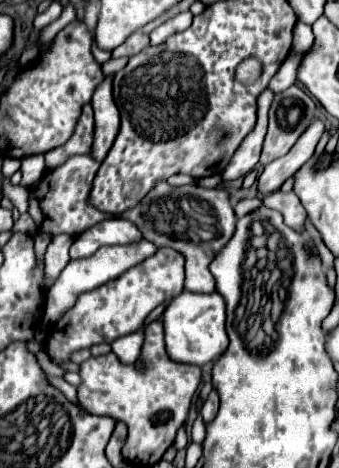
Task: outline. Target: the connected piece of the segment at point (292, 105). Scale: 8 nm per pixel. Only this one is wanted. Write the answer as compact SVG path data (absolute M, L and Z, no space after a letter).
M290 86L276 94L268 112L268 132L262 144L260 164L266 166L278 156L284 156L308 128L310 120L314 120L314 114L316 104L302 88Z

